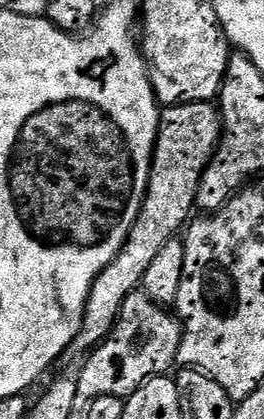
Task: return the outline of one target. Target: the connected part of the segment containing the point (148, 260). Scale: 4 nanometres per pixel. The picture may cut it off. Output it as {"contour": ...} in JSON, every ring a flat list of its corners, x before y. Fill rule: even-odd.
{"contour":[[214,101,186,102,180,106,166,107,160,113,155,155,151,161,151,175,143,207,121,252,103,269,91,289,81,332,77,332,71,345,72,355,90,355,99,343,107,339,113,325,113,312,118,311,128,295,138,289,157,252,161,252,161,248,165,248,165,244,169,244,169,240,188,225,191,210,196,209,195,197,201,176,211,163,222,137,223,117]]}

